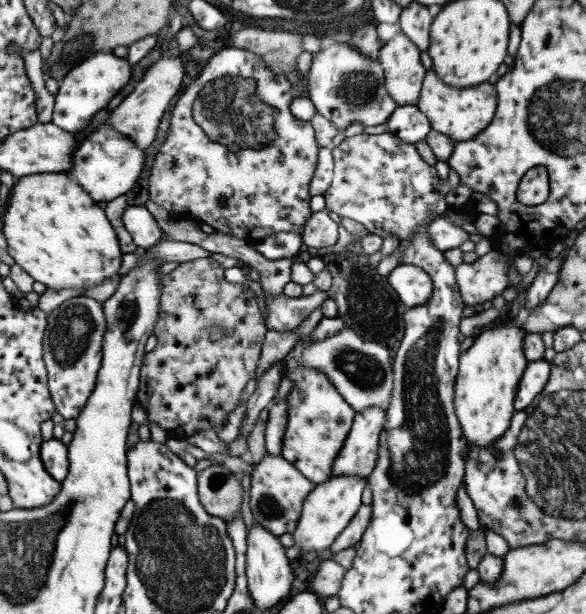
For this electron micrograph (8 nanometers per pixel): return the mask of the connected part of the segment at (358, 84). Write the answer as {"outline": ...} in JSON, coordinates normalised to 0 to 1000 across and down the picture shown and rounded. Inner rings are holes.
{"outline":[[[570,68],[558,78],[531,86],[531,106],[524,122],[512,127],[522,129],[526,163],[534,169],[544,187],[555,191],[572,204],[575,212],[587,212],[599,200],[657,202],[664,187],[674,179],[676,171],[657,148],[657,127],[654,127],[654,111],[645,96],[623,94],[609,78],[602,78],[592,68]]]}

